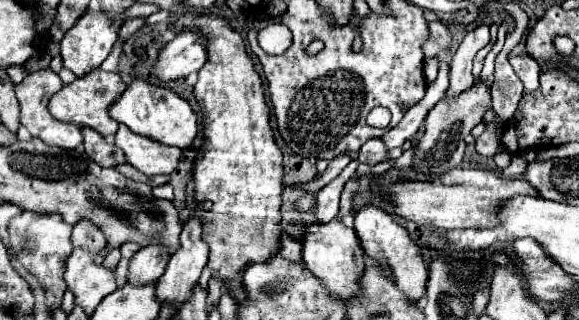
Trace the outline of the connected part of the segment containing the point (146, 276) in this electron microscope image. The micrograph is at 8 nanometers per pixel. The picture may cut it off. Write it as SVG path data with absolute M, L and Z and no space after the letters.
M144 246L140 248L132 258L128 266L128 280L134 280L134 284L150 284L150 280L158 280L166 268L168 250L164 246Z

